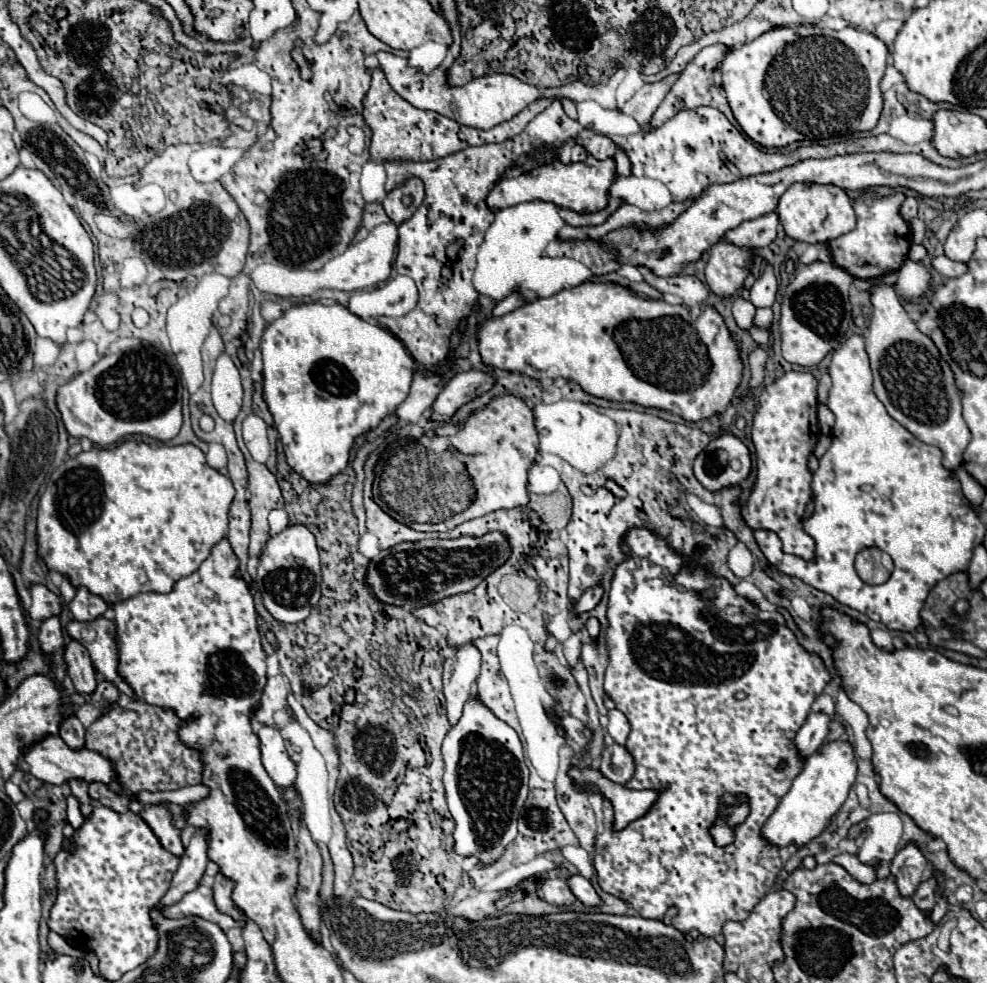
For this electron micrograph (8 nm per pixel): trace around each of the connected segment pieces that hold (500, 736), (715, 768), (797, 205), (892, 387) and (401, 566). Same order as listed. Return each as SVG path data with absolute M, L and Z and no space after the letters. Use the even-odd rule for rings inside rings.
M471 696L459 722L443 738L445 792L455 818L455 852L461 856L479 856L479 864L491 864L503 846L517 834L517 818L527 798L529 768L517 732L499 720L477 696Z
M634 527L625 534L621 550L625 560L615 568L607 600L609 626L605 642L609 662L603 688L631 724L625 748L635 760L635 774L627 782L627 788L659 788L659 798L643 818L631 822L621 832L611 830L611 806L603 802L605 830L597 836L593 864L599 886L629 902L639 916L663 920L667 908L675 906L677 916L673 918L673 926L679 932L697 930L723 944L723 922L745 920L783 868L777 846L761 838L761 826L803 770L803 758L793 738L805 724L815 698L831 682L831 674L817 654L807 652L797 642L779 610L771 614L759 610L747 598L739 596L729 580L713 576L707 570L707 586L703 590L669 590L675 584L663 582L687 582L687 578L693 578L697 566L689 562L681 564L684 556L673 551L657 532ZM753 624L757 624L757 630L743 630ZM739 690L747 694L745 700L733 698ZM723 790L747 794L751 812L747 822L735 830L735 842L719 850L711 842L707 826L715 822L715 806L719 806L719 794Z
M799 182L787 188L787 192L779 198L779 204L775 208L775 214L779 216L779 222L787 236L801 242L825 242L831 238L839 238L855 228L855 212L851 206L851 200L847 194L831 184L809 184Z
M873 284L869 290L873 314L865 336L865 346L873 372L873 392L903 428L925 444L937 446L943 452L943 466L955 470L971 440L971 432L961 416L961 392L955 386L949 364L939 354L937 346L925 336L907 316L893 286Z
M501 532L483 536L459 536L445 540L401 542L381 550L367 566L365 586L383 604L415 610L435 604L443 598L463 594L481 584L491 572L503 566L511 556L511 544Z

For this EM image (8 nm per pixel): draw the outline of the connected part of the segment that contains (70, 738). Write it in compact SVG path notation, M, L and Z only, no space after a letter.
M71 716L71 718L65 718L63 724L61 724L61 730L59 730L59 736L65 740L65 744L71 748L71 750L81 750L83 746L83 738L85 738L85 728L81 726L81 722L77 720L77 716Z

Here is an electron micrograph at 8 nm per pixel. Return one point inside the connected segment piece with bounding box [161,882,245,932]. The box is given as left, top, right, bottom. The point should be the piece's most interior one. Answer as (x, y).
(200, 903)

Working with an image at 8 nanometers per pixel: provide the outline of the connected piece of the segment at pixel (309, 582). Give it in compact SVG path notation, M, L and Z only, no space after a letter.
M293 524L285 528L283 532L275 534L263 548L255 582L267 610L271 612L275 620L287 622L287 624L305 620L311 608L321 598L321 592L319 592L321 564L319 564L315 536L305 526L299 526L299 524Z

